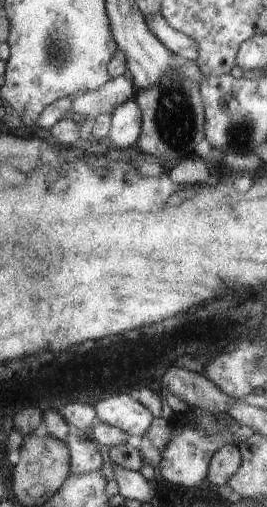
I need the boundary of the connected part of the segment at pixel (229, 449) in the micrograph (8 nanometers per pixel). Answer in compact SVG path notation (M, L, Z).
M226 444L220 447L210 459L205 480L208 481L215 490L224 487L226 481L234 475L240 466L241 456L239 450L233 444Z

